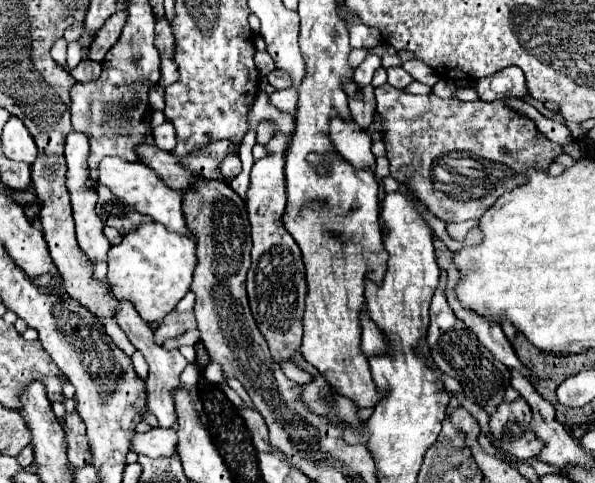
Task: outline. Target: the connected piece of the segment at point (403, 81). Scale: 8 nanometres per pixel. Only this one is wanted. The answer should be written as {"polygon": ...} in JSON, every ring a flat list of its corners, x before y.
{"polygon":[[399,66,399,68,387,68,387,74,389,74,389,84,391,86,395,86,395,88,399,88,399,90,403,90,407,84,411,84,413,82,413,78]]}

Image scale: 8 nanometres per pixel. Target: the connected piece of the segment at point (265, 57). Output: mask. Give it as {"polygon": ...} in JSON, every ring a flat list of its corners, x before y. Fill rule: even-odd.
{"polygon":[[257,52,257,54,255,54,255,64,257,64,257,68,259,68,261,76,267,76,269,72,273,72,273,70,275,70,273,58,271,58,267,52]]}

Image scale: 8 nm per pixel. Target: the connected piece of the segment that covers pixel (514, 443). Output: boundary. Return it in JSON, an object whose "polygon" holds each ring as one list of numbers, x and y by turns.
{"polygon":[[517,398,511,404,499,404,497,412,491,414,489,420,489,432,493,438,491,444,517,460,537,456,537,452,541,452,543,440,537,440,529,422,531,408,523,398]]}

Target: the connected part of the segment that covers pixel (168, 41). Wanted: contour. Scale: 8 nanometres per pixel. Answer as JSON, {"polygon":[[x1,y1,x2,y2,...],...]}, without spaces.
{"polygon":[[163,18,157,22,155,28,155,46,163,60,173,60,173,30,169,28,169,22]]}

